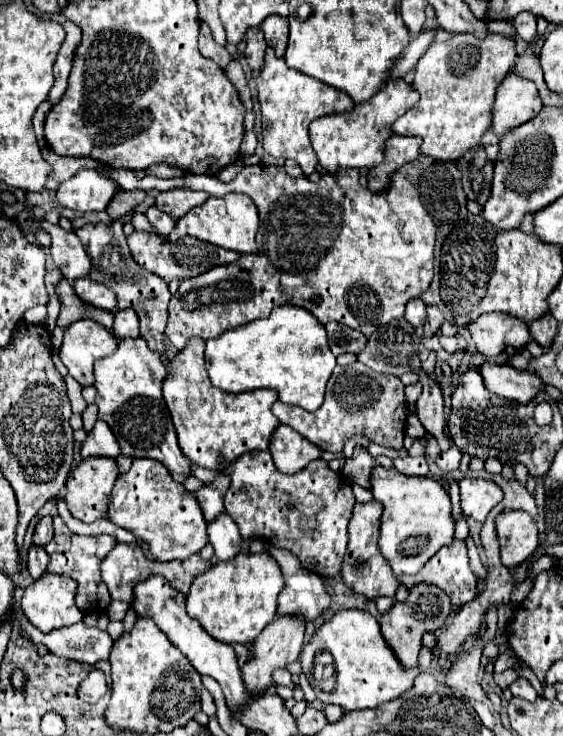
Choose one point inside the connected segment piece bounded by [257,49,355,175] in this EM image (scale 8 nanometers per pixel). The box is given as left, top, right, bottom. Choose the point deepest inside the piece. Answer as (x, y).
(289, 101)

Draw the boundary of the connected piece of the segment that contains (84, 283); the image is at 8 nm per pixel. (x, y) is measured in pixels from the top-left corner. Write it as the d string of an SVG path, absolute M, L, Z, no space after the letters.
M89 277L73 281L73 289L75 289L77 297L91 307L97 307L97 309L103 309L109 313L113 313L117 309L117 299L113 297L113 291L105 289L105 285L97 285L95 281L89 281Z

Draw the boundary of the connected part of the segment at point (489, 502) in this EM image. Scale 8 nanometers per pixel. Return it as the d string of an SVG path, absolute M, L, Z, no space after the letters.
M465 477L459 481L461 487L461 509L463 513L473 519L483 523L487 513L501 503L503 499L503 491L499 485L495 485L493 481L487 479L473 479L473 477Z

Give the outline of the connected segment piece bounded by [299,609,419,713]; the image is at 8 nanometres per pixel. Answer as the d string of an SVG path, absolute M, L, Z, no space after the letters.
M359 609L337 611L321 627L317 627L311 641L303 647L299 659L301 669L307 677L311 677L313 657L323 649L329 651L335 659L337 685L331 693L325 693L323 689L315 689L317 699L323 701L325 705L329 703L341 705L347 713L359 709L373 709L385 701L399 697L413 685L415 677L419 675L419 669L401 669L395 653L389 649L389 645L385 643L379 631L379 621L367 611L359 611Z

